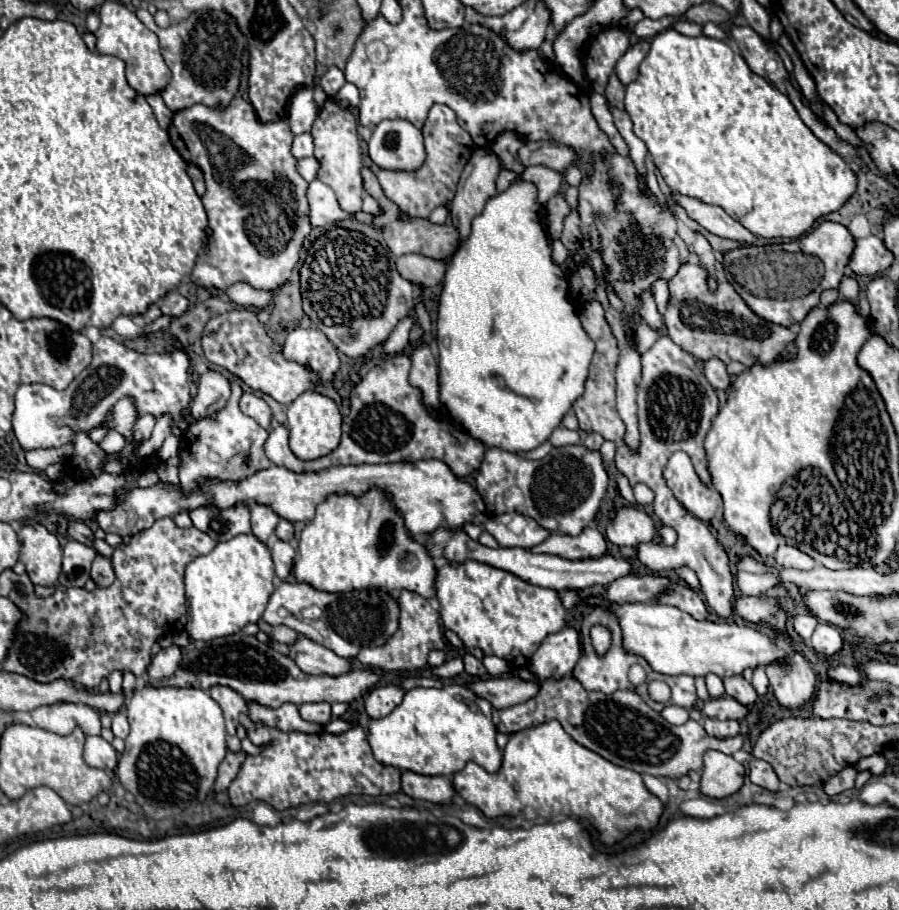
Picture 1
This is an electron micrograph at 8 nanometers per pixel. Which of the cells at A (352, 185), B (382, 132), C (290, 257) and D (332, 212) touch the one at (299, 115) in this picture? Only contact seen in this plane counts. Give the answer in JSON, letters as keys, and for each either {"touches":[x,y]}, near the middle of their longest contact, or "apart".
{"A":{"touches":[314,120]},"B":"apart","C":{"touches":[289,126]},"D":"apart"}

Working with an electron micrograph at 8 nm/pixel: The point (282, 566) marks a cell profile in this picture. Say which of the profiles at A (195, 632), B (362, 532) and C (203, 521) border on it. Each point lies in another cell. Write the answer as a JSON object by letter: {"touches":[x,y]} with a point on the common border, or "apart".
{"A":{"touches":[272,563]},"B":{"touches":[292,561]},"C":"apart"}

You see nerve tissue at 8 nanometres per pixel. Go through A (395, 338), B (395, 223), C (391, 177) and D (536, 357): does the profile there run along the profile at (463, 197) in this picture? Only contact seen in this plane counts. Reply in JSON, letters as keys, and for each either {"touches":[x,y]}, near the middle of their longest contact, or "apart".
{"A":"apart","B":{"touches":[456,229]},"C":{"touches":[460,176]},"D":{"touches":[477,215]}}

